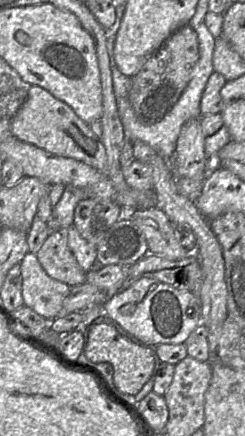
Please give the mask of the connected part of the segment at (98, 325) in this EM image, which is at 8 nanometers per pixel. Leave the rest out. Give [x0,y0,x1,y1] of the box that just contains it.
[81,318,161,396]

